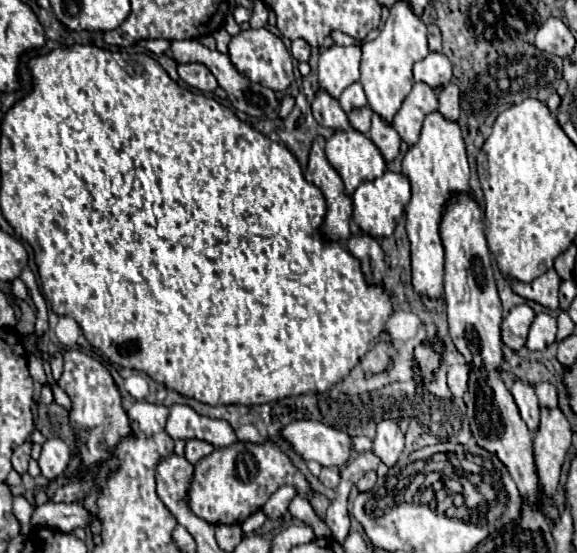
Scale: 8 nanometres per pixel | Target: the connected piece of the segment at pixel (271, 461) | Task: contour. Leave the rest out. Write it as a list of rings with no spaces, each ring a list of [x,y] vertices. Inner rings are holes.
[[[238,442],[230,448],[218,448],[210,456],[202,458],[194,468],[194,480],[190,488],[192,512],[210,524],[234,524],[244,522],[252,512],[260,510],[266,500],[282,486],[292,484],[300,494],[310,492],[308,480],[290,462],[290,458],[272,442],[250,444]]]

